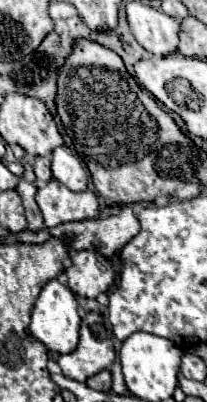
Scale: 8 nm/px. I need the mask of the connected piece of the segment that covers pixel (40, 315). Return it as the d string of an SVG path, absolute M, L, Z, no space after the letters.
M52 279L50 283L46 283L42 293L38 295L34 309L32 309L30 331L40 343L44 343L44 347L48 351L56 351L56 353L66 355L78 347L78 331L80 331L78 301L76 301L74 293L66 285L62 285L58 279Z

